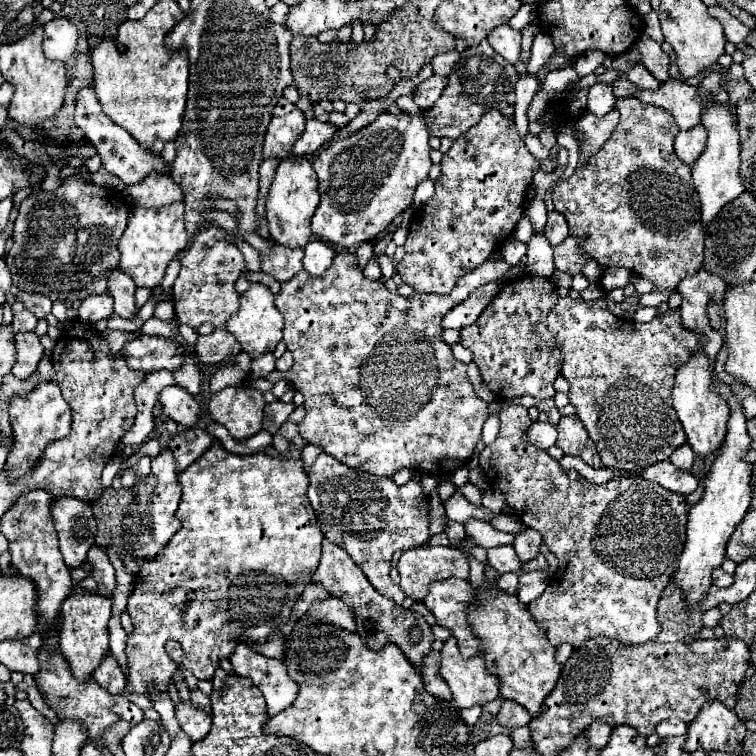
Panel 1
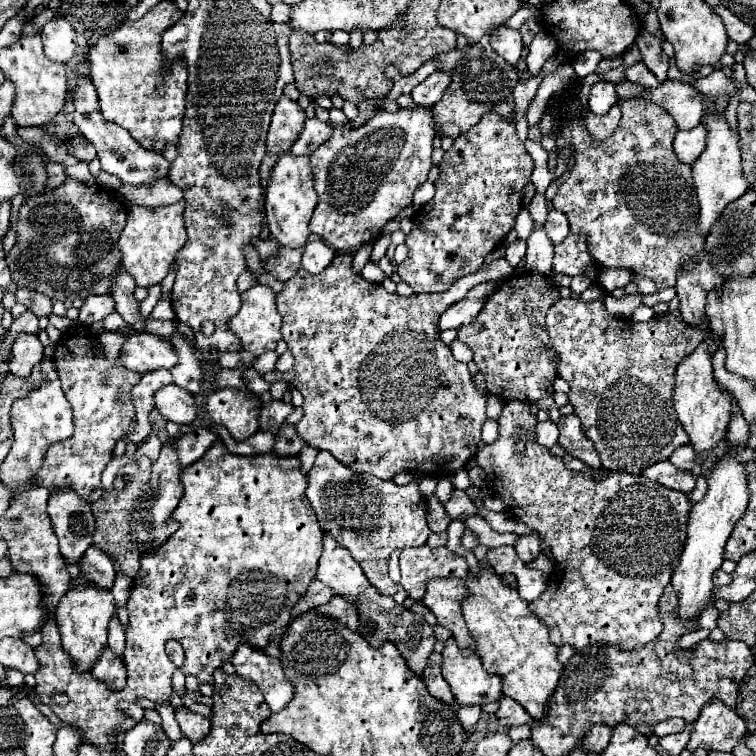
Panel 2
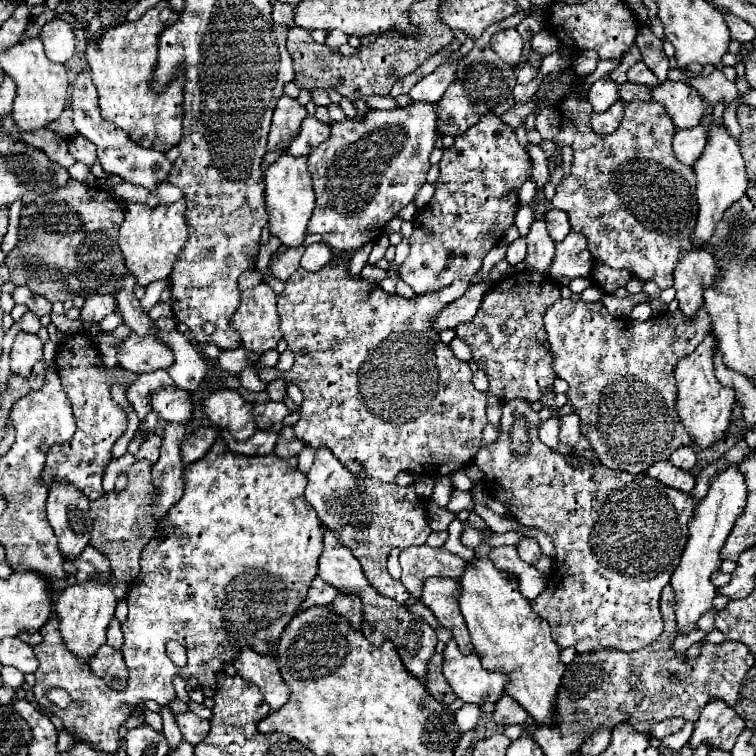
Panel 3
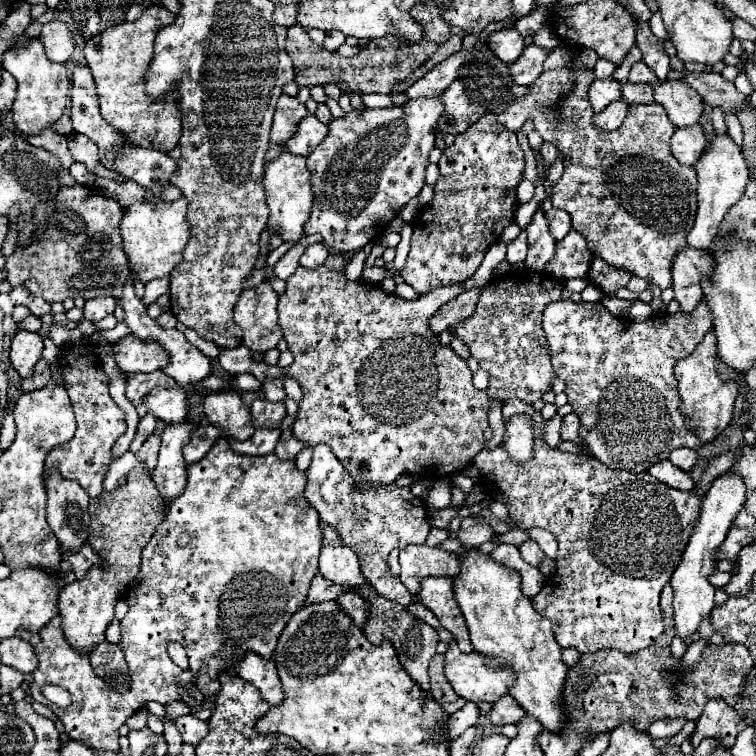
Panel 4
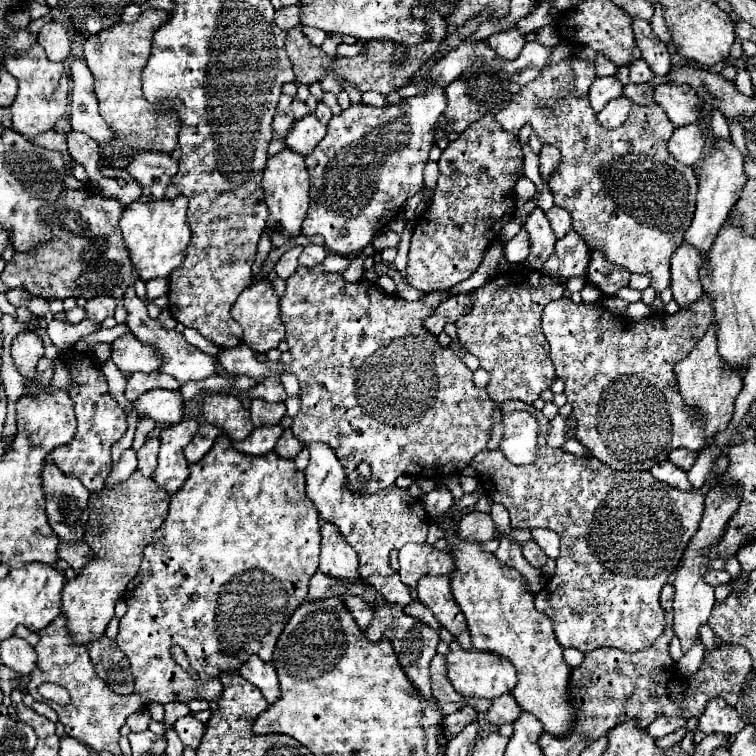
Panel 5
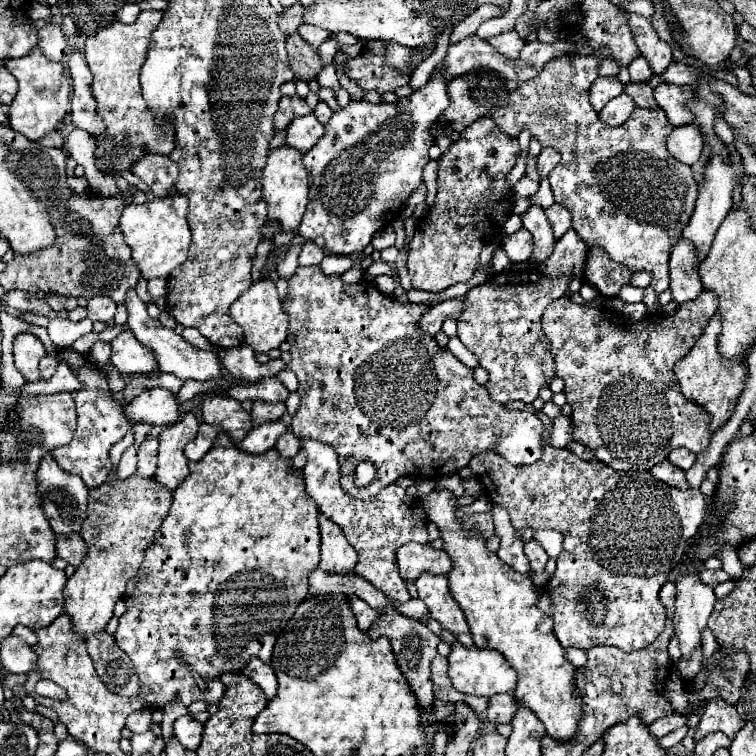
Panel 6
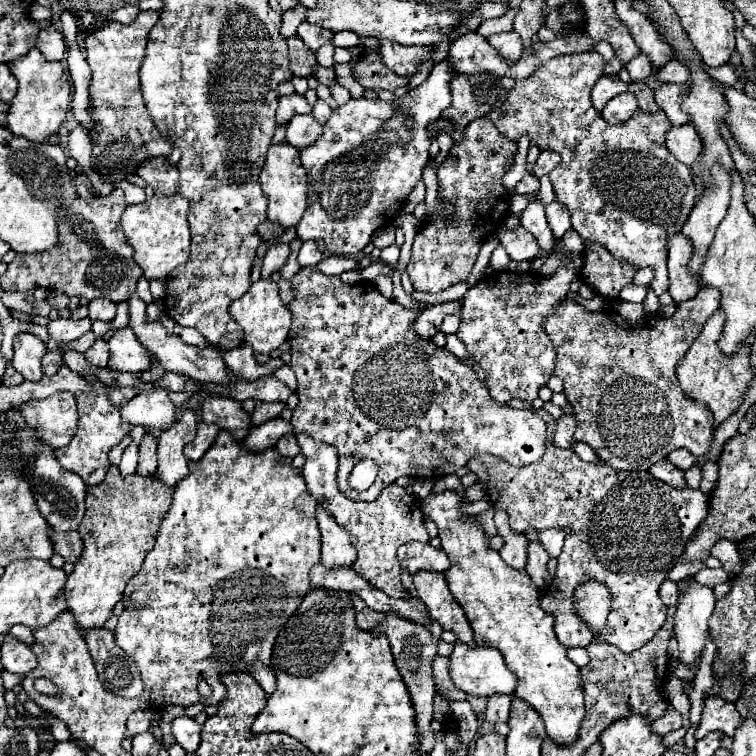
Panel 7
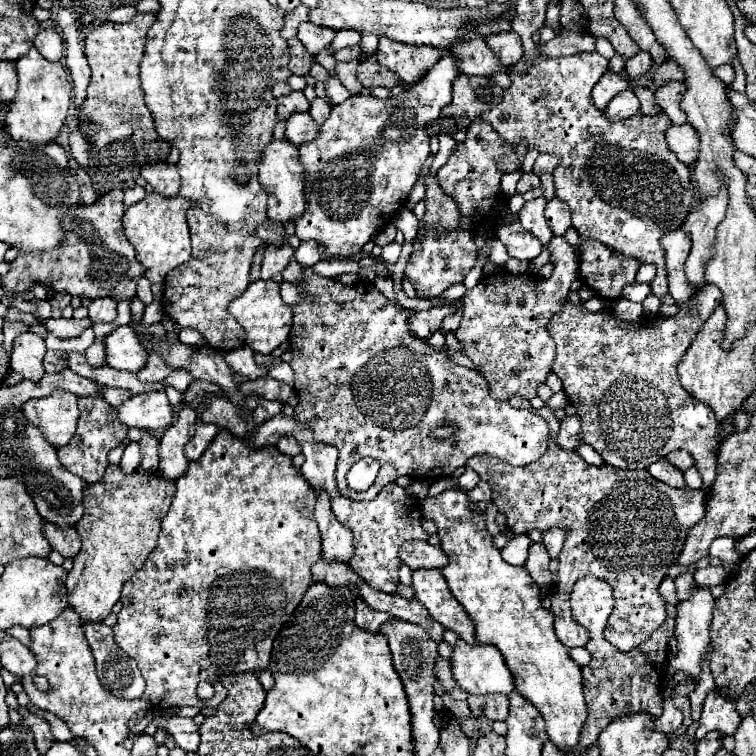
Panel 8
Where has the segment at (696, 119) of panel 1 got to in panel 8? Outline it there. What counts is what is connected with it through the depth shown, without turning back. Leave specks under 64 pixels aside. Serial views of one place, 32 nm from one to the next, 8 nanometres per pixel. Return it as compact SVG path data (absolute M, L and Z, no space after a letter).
M666 82L656 90L656 104L668 114L668 118L674 124L684 124L684 112L680 108L680 100L684 94L684 84L682 82Z

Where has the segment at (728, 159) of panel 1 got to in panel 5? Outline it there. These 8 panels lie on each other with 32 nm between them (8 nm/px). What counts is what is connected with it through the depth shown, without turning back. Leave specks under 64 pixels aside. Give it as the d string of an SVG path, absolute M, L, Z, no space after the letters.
M720 140L720 148L712 148L708 156L704 156L700 164L700 180L698 180L698 200L696 200L696 212L692 218L692 224L688 226L684 240L694 244L702 256L708 254L708 248L712 246L712 240L716 238L716 232L720 230L720 224L728 218L732 206L738 202L740 190L744 182L748 180L744 166L742 166L742 154L736 150L732 142Z

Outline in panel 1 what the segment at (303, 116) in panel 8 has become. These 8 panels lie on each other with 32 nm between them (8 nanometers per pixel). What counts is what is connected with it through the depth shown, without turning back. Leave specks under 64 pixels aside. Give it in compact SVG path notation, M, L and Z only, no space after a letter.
M316 118L308 120L304 132L300 134L300 138L296 140L296 144L292 148L292 154L312 156L322 144L326 144L334 136L334 132L336 132L336 128L332 128L332 124L318 122Z

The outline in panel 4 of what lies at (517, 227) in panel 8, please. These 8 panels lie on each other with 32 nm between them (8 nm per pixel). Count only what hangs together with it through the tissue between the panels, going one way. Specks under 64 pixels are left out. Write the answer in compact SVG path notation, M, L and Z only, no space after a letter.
M522 230L522 232L518 234L518 238L508 244L506 260L508 260L510 264L518 264L518 262L522 262L522 260L526 258L526 252L528 252L528 242L526 242L526 232Z

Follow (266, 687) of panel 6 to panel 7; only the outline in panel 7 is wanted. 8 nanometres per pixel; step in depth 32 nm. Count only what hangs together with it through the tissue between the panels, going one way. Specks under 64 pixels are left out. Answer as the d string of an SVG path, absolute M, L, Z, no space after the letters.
M254 664L250 670L248 670L256 680L258 680L258 684L264 688L264 692L266 694L270 694L274 688L276 688L276 680L274 680L274 674L270 672L270 668L268 666L264 666L264 668L260 668L260 664Z

